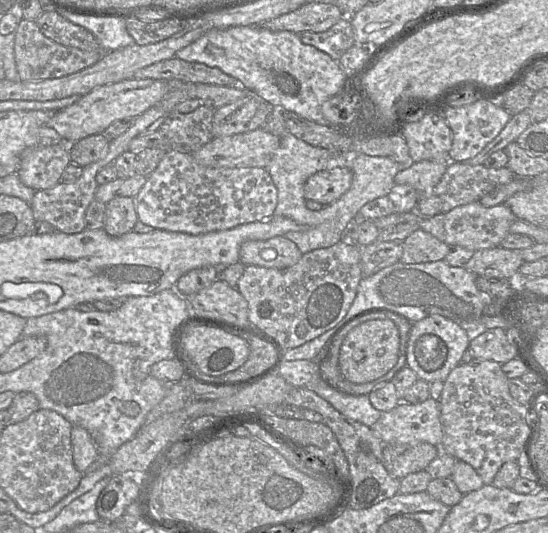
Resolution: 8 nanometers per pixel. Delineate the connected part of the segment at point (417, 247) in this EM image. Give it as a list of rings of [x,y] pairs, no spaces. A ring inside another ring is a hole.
[[[417,229],[403,241],[401,262],[406,264],[444,260],[449,245],[429,232]]]

